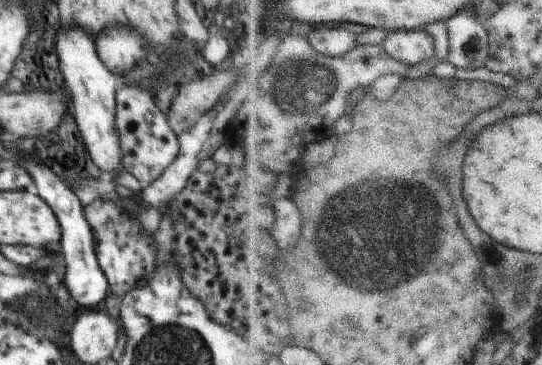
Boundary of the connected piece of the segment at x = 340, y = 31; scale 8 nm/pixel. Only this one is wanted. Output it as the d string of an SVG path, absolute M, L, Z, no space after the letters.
M340 25L317 27L309 36L311 44L319 54L330 57L340 57L357 47L359 36L351 30L345 30Z

